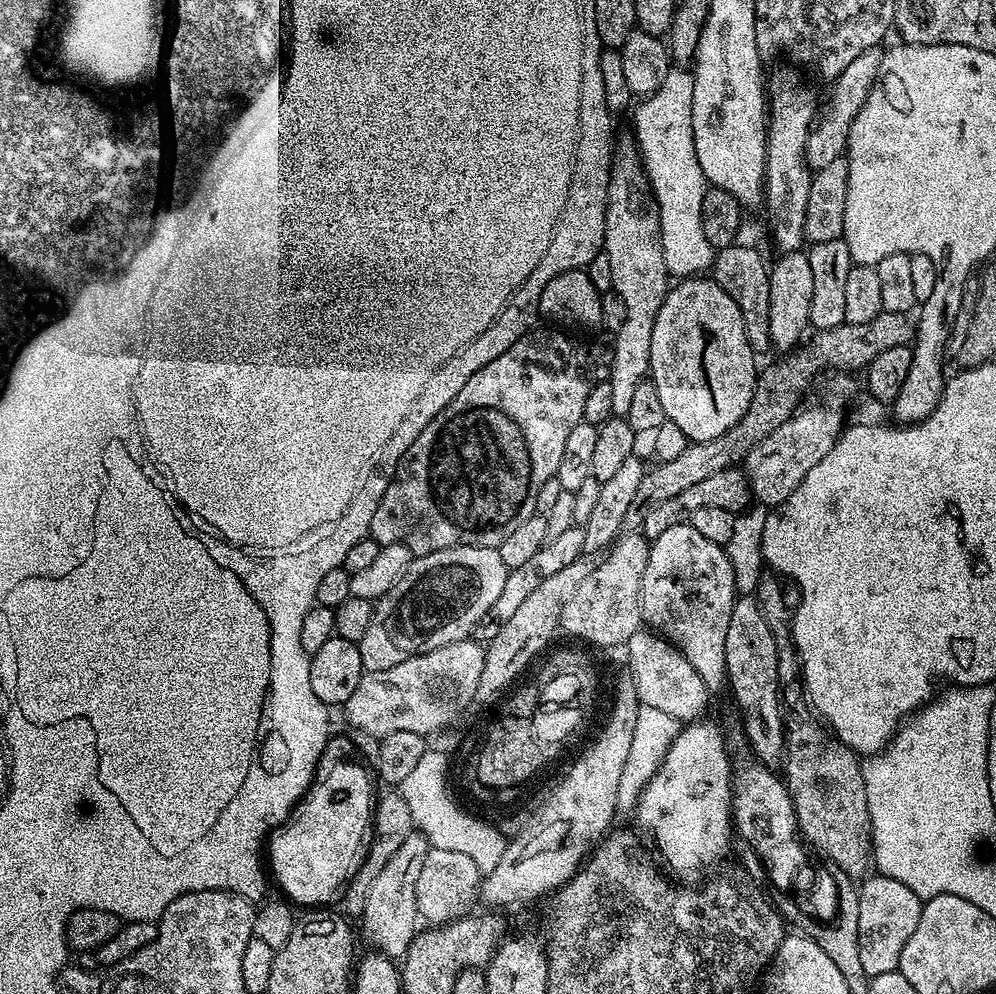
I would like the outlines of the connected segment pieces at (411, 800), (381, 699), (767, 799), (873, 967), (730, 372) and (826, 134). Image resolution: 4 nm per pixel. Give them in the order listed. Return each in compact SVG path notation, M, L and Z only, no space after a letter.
M425 750L422 762L414 766L414 771L399 784L398 790L402 798L406 798L406 806L410 806L413 825L423 832L431 847L466 854L474 858L481 870L490 869L502 858L506 836L492 825L495 823L488 820L481 824L476 824L476 820L468 820L468 816L464 816L464 812L452 804L449 796L444 796L444 780L440 777L440 772L444 772L444 755L440 750Z
M472 638L459 640L457 644L406 658L398 666L390 666L390 670L365 672L358 690L342 706L342 712L348 715L347 723L377 737L394 734L394 730L414 730L414 734L428 738L431 732L446 729L446 722L468 700L479 676L485 649L475 642Z
M755 758L736 760L732 770L732 818L734 828L748 839L748 844L760 855L768 880L773 889L790 886L794 874L806 863L805 845L798 835L796 811L787 783L779 775L772 773L767 764Z
M872 874L859 885L855 907L858 910L858 951L862 970L870 978L897 971L902 950L906 942L910 942L910 934L914 934L924 909L918 894L894 878Z
M684 278L677 284L680 284L677 288L676 285L669 287L662 310L658 310L658 318L654 318L648 370L652 385L658 390L658 398L662 401L664 419L674 422L689 441L706 442L710 438L718 438L718 434L726 434L726 430L730 430L730 426L746 414L758 375L757 357L750 342L746 342L742 314L726 290L722 290L711 278Z
M879 47L864 51L846 66L842 74L831 85L832 94L819 107L818 115L807 136L807 148L804 156L810 168L824 169L834 162L835 158L843 156L847 151L850 126L857 116L858 110L865 104L869 92L876 86L879 79L880 66L883 60L883 51Z

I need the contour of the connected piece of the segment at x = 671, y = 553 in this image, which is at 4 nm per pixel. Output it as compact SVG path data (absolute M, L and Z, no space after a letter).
M685 522L670 526L663 534L651 541L646 562L646 574L642 574L640 587L640 615L651 631L670 641L698 670L702 682L706 682L709 693L716 694L726 682L726 630L730 627L730 610L738 598L734 586L734 572L727 551L721 545L702 538L698 530Z

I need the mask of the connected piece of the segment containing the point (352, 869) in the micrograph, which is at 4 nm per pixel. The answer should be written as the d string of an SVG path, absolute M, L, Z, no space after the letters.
M334 762L325 768L317 767L312 785L290 819L271 833L266 860L285 892L281 893L293 905L327 905L324 903L347 885L364 861L374 811L373 777L370 772L368 777L367 770L360 762Z

